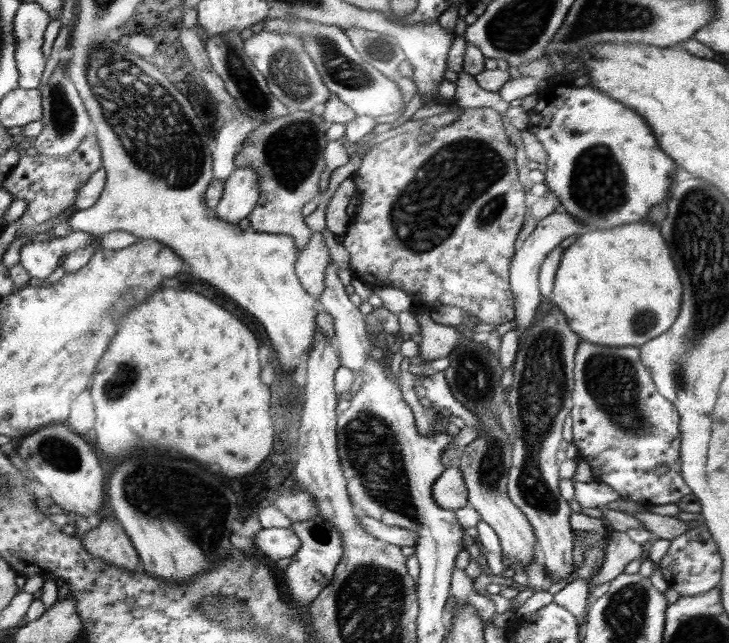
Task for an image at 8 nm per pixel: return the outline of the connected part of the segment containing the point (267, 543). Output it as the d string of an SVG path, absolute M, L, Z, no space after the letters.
M262 528L253 539L258 555L272 562L293 557L300 545L301 540L292 528Z

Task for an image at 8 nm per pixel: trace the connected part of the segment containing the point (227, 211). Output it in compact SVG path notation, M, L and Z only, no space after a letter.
M236 166L226 179L222 198L213 210L220 220L238 223L246 218L256 206L260 196L258 175L249 166Z

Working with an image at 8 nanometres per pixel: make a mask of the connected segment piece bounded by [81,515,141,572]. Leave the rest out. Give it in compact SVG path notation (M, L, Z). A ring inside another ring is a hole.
M104 515L98 526L92 527L90 531L81 539L84 548L96 558L101 558L108 564L113 564L118 568L125 568L130 572L141 570L141 562L134 548L133 542L130 537L125 533L123 526L115 519L113 515Z

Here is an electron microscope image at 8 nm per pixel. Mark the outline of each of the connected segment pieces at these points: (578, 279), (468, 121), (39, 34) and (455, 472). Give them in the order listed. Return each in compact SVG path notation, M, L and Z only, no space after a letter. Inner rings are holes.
M622 224L614 228L585 229L571 246L563 250L560 266L555 274L552 294L548 300L563 312L568 326L580 339L602 346L641 347L666 332L680 312L682 282L670 258L670 250L660 236L660 230L648 224Z
M451 105L451 108L449 108L448 112L453 111L460 111L461 114L454 120L451 124L448 124L448 126L442 126L442 128L433 128L430 125L423 125L422 128L418 128L418 131L416 132L409 132L406 134L400 134L394 136L394 138L390 138L389 140L386 140L384 142L380 142L380 144L374 145L370 151L368 151L365 156L363 156L362 165L358 168L358 171L356 171L352 176L352 180L354 180L354 184L356 184L356 194L355 198L359 200L359 209L357 213L354 213L353 216L350 219L349 227L346 229L346 232L343 236L342 245L344 248L350 253L350 266L353 268L353 274L355 277L359 278L366 284L366 286L370 288L378 288L380 286L394 286L394 288L399 288L400 290L404 290L410 298L412 298L413 302L413 310L416 311L416 313L420 313L423 310L427 310L430 314L431 309L435 309L437 306L457 306L458 308L461 308L462 311L464 311L465 314L469 314L473 318L477 318L478 320L482 322L486 322L488 324L491 324L493 326L497 326L499 324L504 324L505 322L510 322L510 320L515 320L515 308L514 308L514 297L511 291L511 286L508 280L509 277L509 268L511 266L511 262L513 260L513 257L515 256L515 244L517 236L519 235L519 232L522 230L523 224L525 223L526 213L529 212L529 205L530 205L530 196L528 193L524 192L524 183L520 182L519 180L519 172L517 170L517 165L515 164L515 156L517 152L517 148L514 146L514 142L509 139L509 136L506 135L505 128L506 128L506 120L503 118L496 110L490 108L490 107L481 107L481 108L460 108L458 105ZM428 133L429 135L432 135L431 142L428 142L426 144L419 144L417 142L417 138L419 135Z
M36 1L22 2L13 20L15 59L18 69L18 86L25 89L40 88L47 58L42 53L44 31L50 16Z
M457 466L445 467L444 472L432 485L432 496L446 510L455 511L468 504L467 488Z

